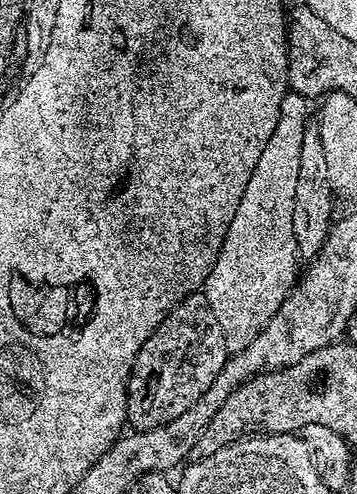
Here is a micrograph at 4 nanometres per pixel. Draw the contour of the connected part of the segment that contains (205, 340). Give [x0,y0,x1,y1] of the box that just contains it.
[127,291,227,430]

